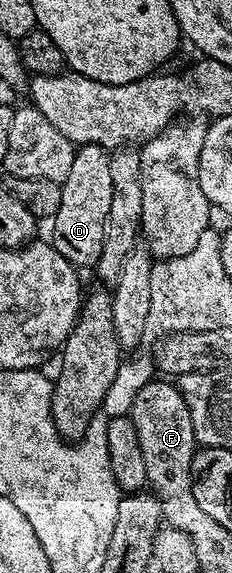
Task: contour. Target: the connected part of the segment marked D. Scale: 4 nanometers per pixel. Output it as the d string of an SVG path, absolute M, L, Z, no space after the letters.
M101 145L79 146L74 155L74 164L70 166L70 175L60 185L62 191L62 203L58 203L58 211L51 218L52 237L50 244L63 255L70 264L77 267L95 267L102 255L103 235L105 234L106 215L109 214L113 184L110 181L111 156L109 150L103 149Z

